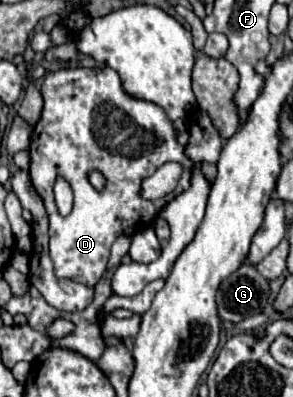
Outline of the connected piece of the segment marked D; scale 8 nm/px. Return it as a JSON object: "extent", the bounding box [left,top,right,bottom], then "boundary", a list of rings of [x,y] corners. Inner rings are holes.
{"extent":[30,66,192,286],"boundary":[[[108,66],[66,68],[50,72],[46,74],[40,92],[44,98],[44,110],[34,126],[30,144],[30,180],[50,214],[50,256],[54,262],[54,272],[58,278],[70,278],[94,286],[106,272],[110,246],[114,244],[114,240],[118,236],[134,236],[146,230],[172,198],[190,188],[192,164],[184,156],[184,146],[176,142],[176,130],[166,112],[158,104],[130,96],[122,86],[120,74]],[[166,162],[182,164],[182,176],[174,192],[158,200],[140,198],[140,182],[152,176]],[[94,170],[98,170],[106,178],[106,186],[100,192],[90,184],[90,172]],[[60,176],[66,178],[66,182],[74,190],[74,210],[68,216],[60,216],[54,202],[54,184]]]}

